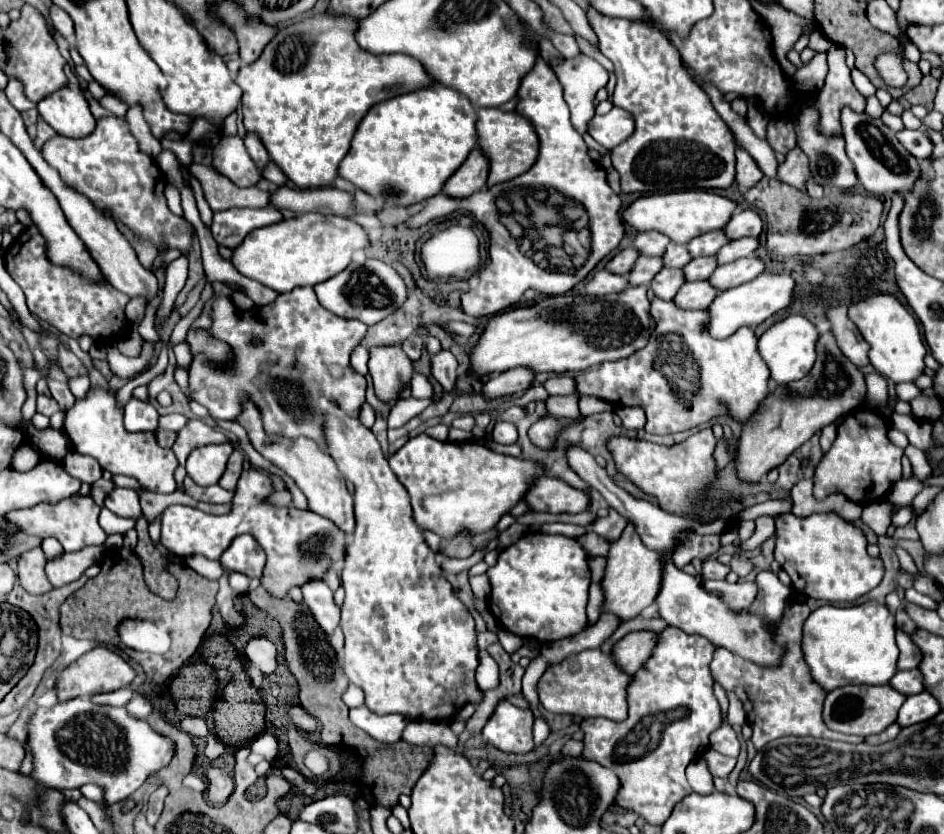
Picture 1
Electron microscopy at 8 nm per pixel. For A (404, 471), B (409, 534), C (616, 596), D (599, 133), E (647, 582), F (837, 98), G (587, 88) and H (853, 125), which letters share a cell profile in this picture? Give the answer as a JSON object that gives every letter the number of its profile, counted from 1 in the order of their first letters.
{"A":1,"B":2,"C":3,"D":4,"E":3,"F":5,"G":6,"H":7}

